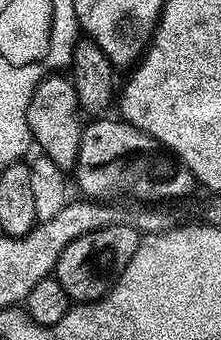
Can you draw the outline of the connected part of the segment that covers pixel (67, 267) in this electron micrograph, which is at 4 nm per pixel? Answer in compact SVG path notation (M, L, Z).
M115 225L114 227L102 227L100 231L90 231L62 251L54 270L54 276L58 283L66 291L69 302L83 303L97 301L104 297L112 289L112 285L122 275L126 263L138 251L138 243L142 234L129 225Z

